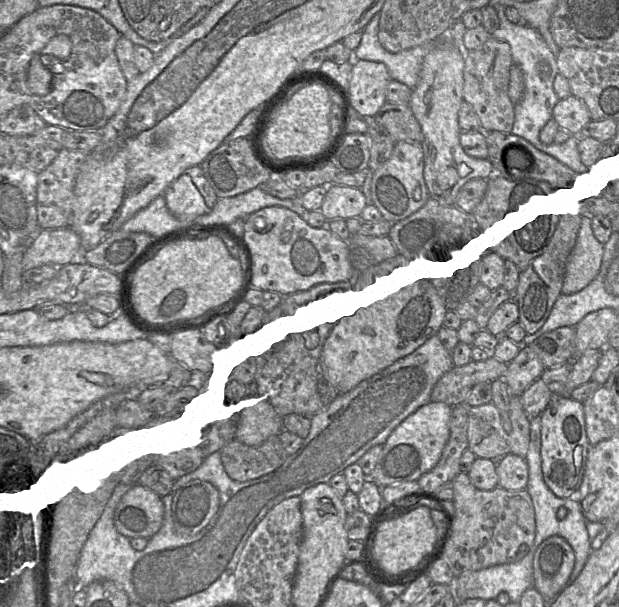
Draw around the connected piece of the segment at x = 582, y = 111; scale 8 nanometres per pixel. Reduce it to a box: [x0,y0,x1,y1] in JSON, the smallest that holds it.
[553,96,593,138]

